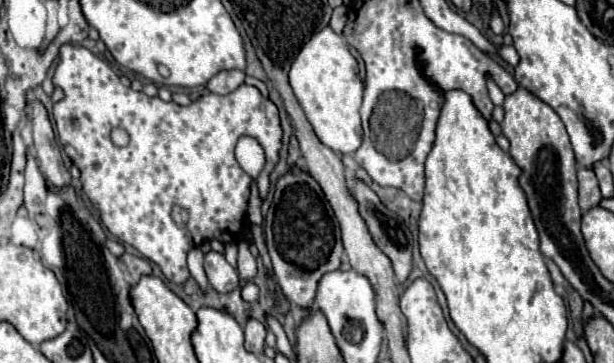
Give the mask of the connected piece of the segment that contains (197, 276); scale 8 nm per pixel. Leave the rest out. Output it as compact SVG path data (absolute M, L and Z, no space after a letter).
M194 248L188 252L188 270L190 270L190 276L196 280L196 284L200 286L200 290L206 292L208 280L204 274L204 254L200 248Z

